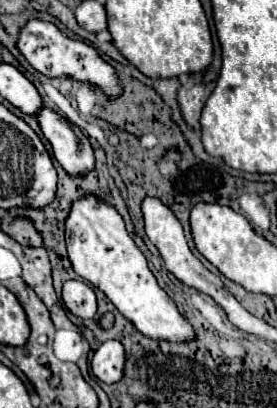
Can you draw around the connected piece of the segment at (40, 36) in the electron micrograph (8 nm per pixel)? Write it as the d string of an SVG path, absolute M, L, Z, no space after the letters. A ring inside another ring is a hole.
M29 19L25 23L25 27L21 27L19 31L19 39L17 39L17 49L21 51L21 55L27 59L27 63L43 73L45 77L71 77L75 81L83 81L83 83L91 83L95 87L99 87L99 91L107 97L107 99L117 99L123 93L123 87L119 85L117 73L115 69L87 43L77 41L77 39L69 39L65 37L53 23L43 21L43 19Z

